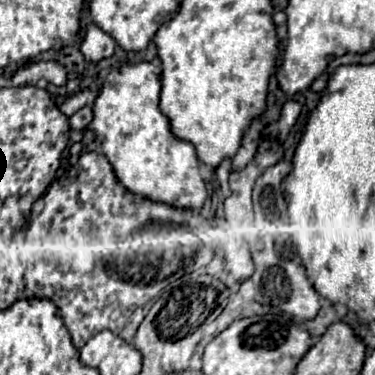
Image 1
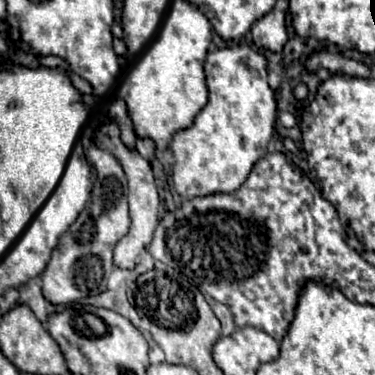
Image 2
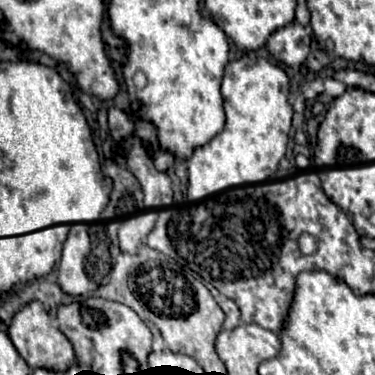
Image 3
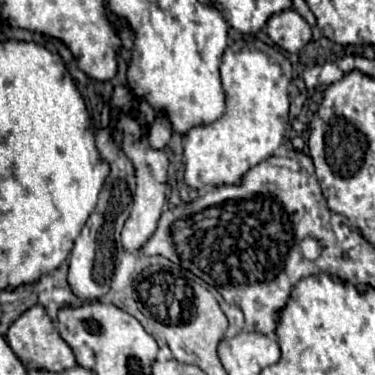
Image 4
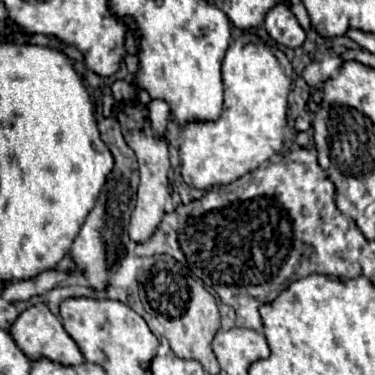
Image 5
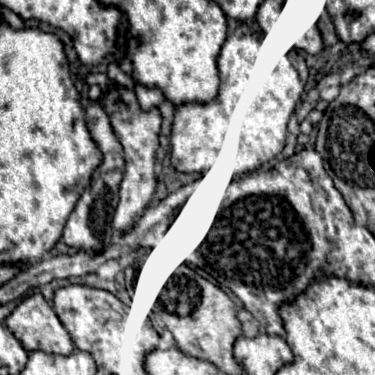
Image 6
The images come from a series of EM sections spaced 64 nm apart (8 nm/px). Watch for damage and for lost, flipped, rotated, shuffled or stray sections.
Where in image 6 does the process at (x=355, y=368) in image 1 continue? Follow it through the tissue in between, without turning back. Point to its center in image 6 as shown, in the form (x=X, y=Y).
(x=35, y=323)

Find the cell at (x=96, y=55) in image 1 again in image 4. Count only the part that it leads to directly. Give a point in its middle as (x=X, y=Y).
(x=286, y=29)

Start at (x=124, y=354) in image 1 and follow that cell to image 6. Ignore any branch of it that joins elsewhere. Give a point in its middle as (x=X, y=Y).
(x=260, y=356)

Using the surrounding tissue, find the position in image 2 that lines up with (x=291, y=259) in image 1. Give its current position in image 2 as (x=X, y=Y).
(x=68, y=250)

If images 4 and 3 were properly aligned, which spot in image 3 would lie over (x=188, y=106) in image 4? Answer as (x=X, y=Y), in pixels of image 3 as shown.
(x=192, y=119)

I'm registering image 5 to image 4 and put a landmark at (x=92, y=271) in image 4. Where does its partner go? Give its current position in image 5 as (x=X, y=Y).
(x=95, y=272)

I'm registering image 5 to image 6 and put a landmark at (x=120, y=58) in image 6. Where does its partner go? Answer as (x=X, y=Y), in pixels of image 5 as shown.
(x=135, y=64)

